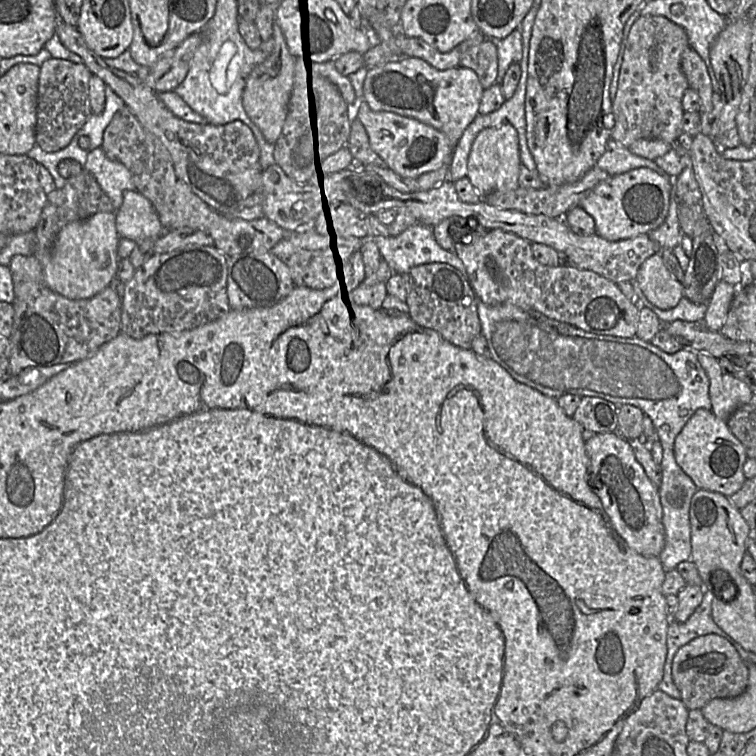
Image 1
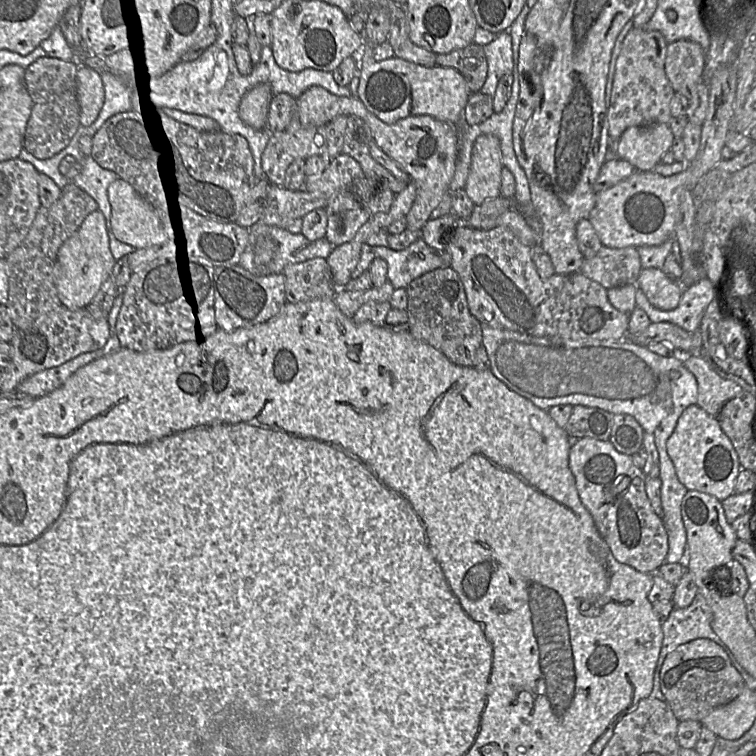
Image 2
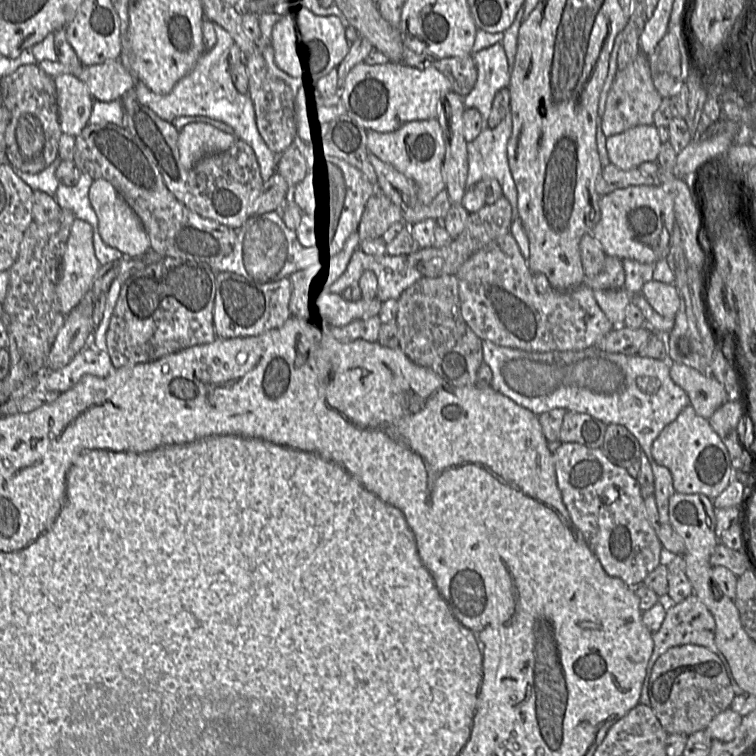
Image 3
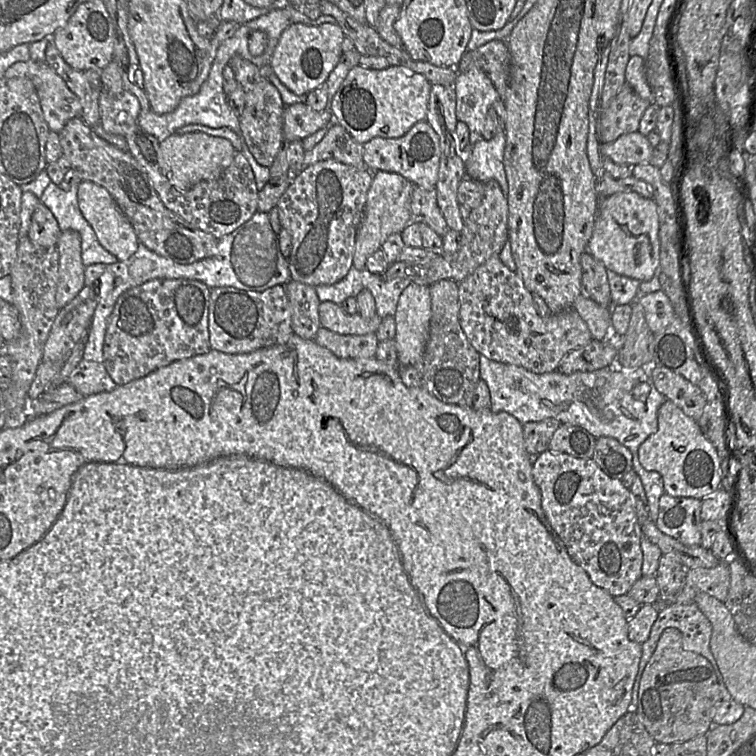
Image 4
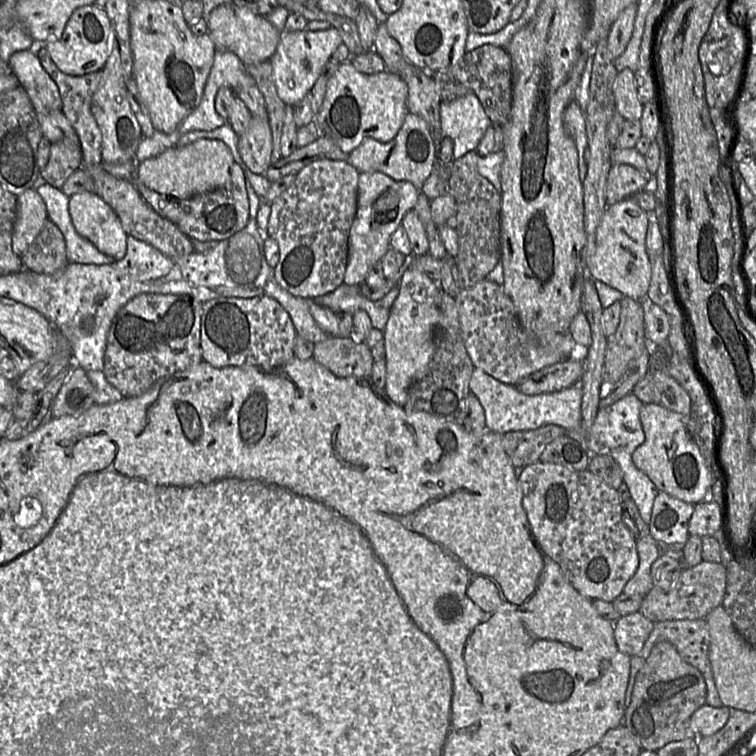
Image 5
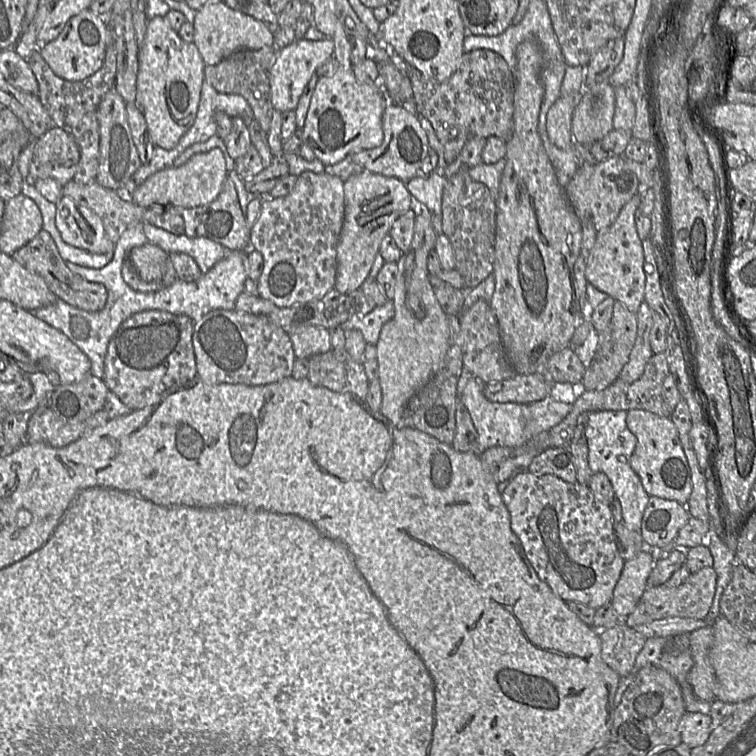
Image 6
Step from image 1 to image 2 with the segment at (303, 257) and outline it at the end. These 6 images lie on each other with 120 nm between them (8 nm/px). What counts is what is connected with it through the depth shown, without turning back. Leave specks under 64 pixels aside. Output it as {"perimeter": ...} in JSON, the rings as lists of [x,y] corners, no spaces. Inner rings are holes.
{"perimeter":[[[317,257],[289,264],[283,273],[288,303],[334,298],[336,286],[326,258]]]}

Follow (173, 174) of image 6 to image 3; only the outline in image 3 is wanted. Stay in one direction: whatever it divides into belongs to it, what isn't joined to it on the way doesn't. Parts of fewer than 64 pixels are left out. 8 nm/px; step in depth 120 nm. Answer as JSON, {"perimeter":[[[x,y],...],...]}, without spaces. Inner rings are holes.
{"perimeter":[[[191,123],[179,131],[180,162],[191,169],[206,155],[228,150],[237,138],[205,123]]]}

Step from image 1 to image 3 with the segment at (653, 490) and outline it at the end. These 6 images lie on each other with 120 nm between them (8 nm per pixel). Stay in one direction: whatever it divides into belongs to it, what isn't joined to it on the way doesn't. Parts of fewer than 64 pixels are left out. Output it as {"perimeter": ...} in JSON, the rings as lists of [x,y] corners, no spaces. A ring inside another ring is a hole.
{"perimeter":[[[562,443],[552,452],[556,480],[570,518],[605,572],[637,587],[660,563],[665,553],[647,519],[639,483],[627,469],[614,465],[601,448]]]}

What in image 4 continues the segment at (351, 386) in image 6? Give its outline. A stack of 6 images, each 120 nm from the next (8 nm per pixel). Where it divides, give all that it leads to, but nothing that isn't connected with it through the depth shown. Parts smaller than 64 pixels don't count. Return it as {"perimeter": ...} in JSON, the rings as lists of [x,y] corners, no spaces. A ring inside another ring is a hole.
{"perimeter":[[[320,326],[315,342],[342,359],[372,358],[379,341],[376,333],[365,335],[341,335]]]}

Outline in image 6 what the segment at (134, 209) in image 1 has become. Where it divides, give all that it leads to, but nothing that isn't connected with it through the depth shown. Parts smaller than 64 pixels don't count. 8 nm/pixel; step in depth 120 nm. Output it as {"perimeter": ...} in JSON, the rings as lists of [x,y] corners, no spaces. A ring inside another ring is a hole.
{"perimeter":[[[62,196],[57,203],[55,224],[65,243],[92,253],[104,254],[113,252],[115,243],[104,230],[102,219],[91,209],[77,205],[69,196]]]}

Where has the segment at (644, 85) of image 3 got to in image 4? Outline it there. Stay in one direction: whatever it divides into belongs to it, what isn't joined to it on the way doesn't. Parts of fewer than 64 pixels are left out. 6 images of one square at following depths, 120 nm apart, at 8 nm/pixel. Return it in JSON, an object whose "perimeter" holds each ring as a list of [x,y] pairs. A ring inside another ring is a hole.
{"perimeter":[[[625,83],[609,106],[599,112],[597,136],[600,143],[610,143],[623,134],[638,131],[640,119],[653,101],[641,98]]]}

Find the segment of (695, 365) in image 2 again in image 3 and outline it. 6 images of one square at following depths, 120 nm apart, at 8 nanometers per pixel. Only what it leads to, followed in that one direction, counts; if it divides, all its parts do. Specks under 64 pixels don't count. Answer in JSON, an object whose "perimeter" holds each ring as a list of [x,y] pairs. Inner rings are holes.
{"perimeter":[[[671,363],[669,374],[687,394],[689,405],[702,418],[710,418],[728,400],[724,385],[689,366]]]}

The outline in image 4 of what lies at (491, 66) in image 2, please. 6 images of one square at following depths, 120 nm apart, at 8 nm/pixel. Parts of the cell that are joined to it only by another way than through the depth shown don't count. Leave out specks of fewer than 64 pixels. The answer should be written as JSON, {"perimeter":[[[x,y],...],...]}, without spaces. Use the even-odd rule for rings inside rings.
{"perimeter":[[[480,69],[458,72],[454,90],[456,117],[468,126],[469,146],[472,146],[481,139],[488,109],[499,99],[499,94]]]}

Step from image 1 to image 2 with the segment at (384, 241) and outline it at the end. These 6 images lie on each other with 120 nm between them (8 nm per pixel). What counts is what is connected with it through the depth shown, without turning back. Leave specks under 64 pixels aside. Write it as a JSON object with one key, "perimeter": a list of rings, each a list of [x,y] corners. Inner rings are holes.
{"perimeter":[[[422,237],[404,250],[396,251],[388,246],[370,246],[363,243],[358,264],[351,274],[355,279],[368,270],[375,259],[386,261],[387,281],[394,289],[406,288],[411,281],[440,267],[445,261],[440,252],[426,244]]]}

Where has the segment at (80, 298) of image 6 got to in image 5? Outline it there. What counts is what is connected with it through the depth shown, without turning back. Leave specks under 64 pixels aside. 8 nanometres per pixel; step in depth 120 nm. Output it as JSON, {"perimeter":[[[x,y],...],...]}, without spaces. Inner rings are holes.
{"perimeter":[[[47,219],[37,237],[21,255],[23,268],[39,274],[54,275],[68,265],[66,244],[59,228]]]}

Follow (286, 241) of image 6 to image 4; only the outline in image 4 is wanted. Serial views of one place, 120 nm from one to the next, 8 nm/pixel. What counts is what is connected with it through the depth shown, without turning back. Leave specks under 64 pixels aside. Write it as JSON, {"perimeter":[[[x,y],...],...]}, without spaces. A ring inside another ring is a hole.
{"perimeter":[[[334,159],[318,161],[292,177],[277,203],[280,224],[292,238],[292,250],[288,257],[292,280],[316,287],[332,285],[347,275],[353,266],[356,234],[372,180],[370,170],[360,170]]]}

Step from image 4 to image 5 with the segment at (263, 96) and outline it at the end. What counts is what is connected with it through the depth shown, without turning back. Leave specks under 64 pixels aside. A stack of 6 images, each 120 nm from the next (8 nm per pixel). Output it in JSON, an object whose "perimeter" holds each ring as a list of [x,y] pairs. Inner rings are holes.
{"perimeter":[[[253,117],[243,134],[238,136],[238,151],[243,164],[253,173],[262,174],[272,164],[273,142],[268,118]]]}

